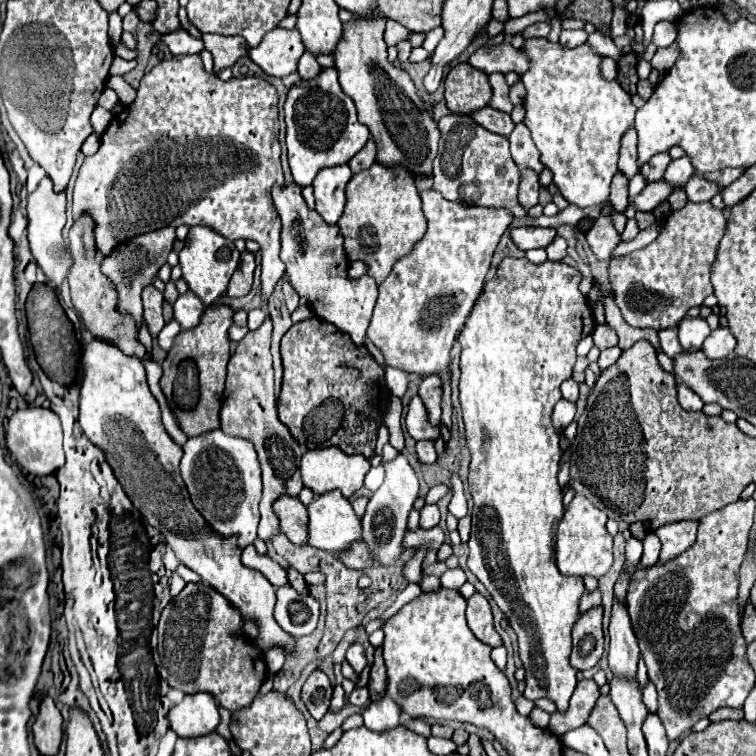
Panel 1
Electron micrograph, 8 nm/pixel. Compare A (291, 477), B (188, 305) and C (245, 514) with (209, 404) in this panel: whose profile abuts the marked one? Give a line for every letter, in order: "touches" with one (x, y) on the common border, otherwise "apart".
A: touches (223, 391)
B: touches (198, 321)
C: touches (203, 432)

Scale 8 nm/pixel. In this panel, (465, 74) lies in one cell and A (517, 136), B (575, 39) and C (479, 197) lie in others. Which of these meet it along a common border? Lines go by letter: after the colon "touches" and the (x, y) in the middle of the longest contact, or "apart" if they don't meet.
A: apart
B: apart
C: touches (460, 113)

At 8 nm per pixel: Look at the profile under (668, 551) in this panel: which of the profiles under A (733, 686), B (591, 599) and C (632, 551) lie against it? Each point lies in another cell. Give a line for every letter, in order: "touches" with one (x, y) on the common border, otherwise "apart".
A: touches (685, 550)
B: apart
C: apart

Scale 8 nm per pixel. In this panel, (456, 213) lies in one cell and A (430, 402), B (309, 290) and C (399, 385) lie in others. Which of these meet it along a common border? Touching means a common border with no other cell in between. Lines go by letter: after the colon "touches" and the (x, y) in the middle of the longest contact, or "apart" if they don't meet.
A: touches (441, 393)
B: touches (372, 311)
C: touches (397, 368)

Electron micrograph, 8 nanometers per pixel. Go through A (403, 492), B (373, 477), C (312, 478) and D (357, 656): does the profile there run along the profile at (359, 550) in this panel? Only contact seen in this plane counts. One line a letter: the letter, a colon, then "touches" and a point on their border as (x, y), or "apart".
A: touches (368, 550)
B: apart
C: apart
D: apart

